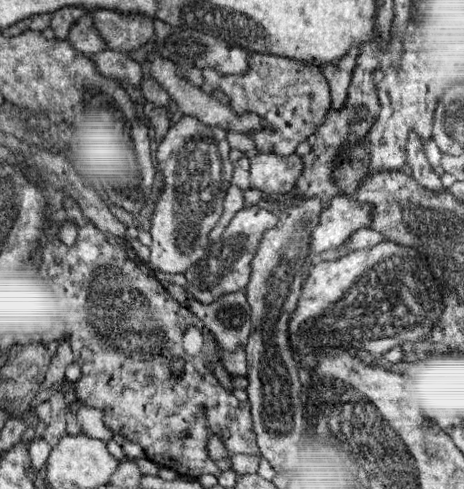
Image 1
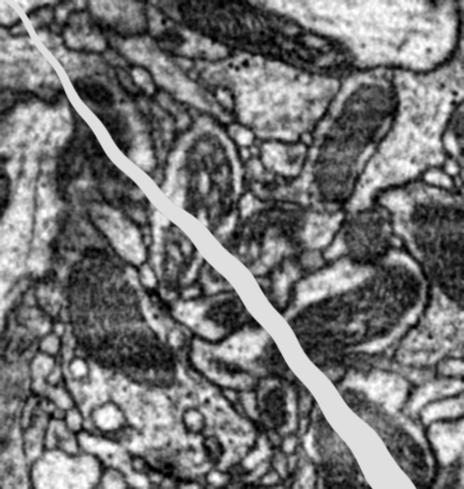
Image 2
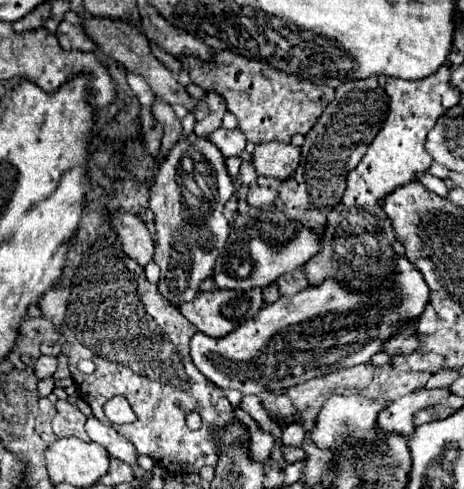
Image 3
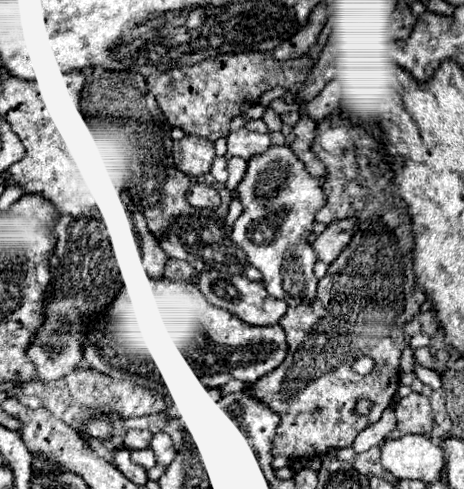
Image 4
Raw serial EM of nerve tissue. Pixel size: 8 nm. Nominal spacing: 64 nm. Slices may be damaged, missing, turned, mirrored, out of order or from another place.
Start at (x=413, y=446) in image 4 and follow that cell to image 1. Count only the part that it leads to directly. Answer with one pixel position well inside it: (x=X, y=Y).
(x=77, y=464)

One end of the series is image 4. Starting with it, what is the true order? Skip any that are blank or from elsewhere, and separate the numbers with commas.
4, 3, 2, 1

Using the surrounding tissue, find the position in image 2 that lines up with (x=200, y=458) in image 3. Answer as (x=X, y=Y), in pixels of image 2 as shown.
(x=201, y=460)

